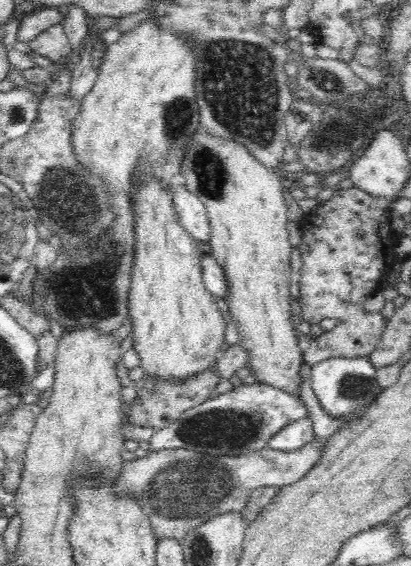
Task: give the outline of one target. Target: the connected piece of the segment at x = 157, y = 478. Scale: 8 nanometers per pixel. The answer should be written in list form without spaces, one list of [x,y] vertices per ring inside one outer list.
[[[314,437],[306,445],[294,451],[278,451],[268,447],[247,453],[246,455],[203,455],[189,449],[165,449],[150,452],[147,456],[124,461],[117,482],[113,485],[114,491],[122,497],[124,491],[130,492],[138,505],[146,512],[156,537],[160,539],[177,539],[182,542],[186,533],[200,527],[202,523],[214,519],[216,515],[230,511],[242,512],[254,489],[268,485],[279,488],[302,479],[322,457],[326,440]]]

